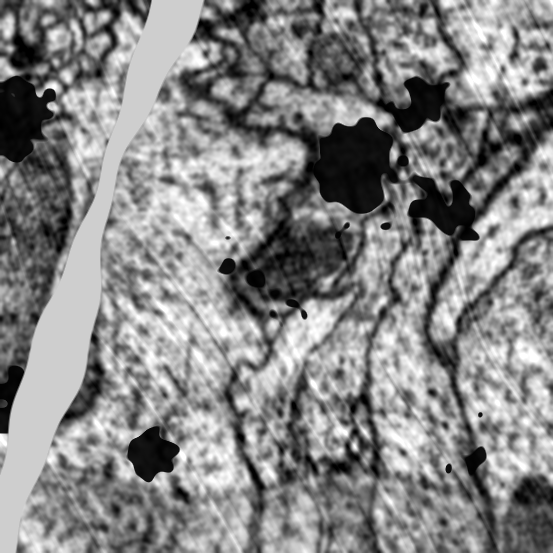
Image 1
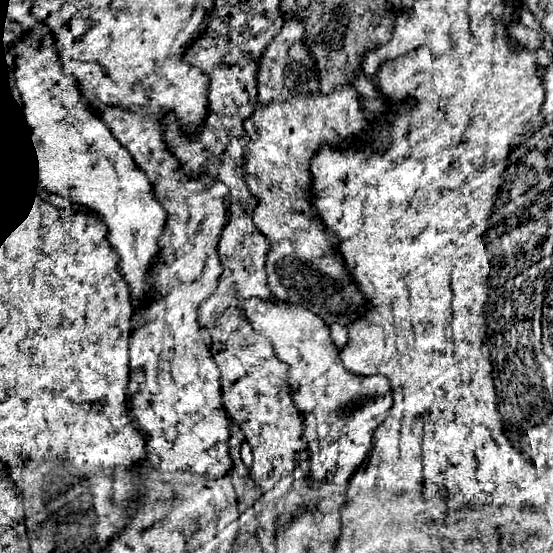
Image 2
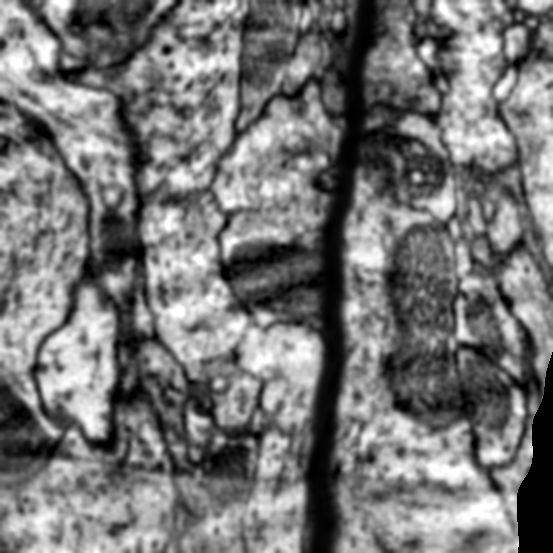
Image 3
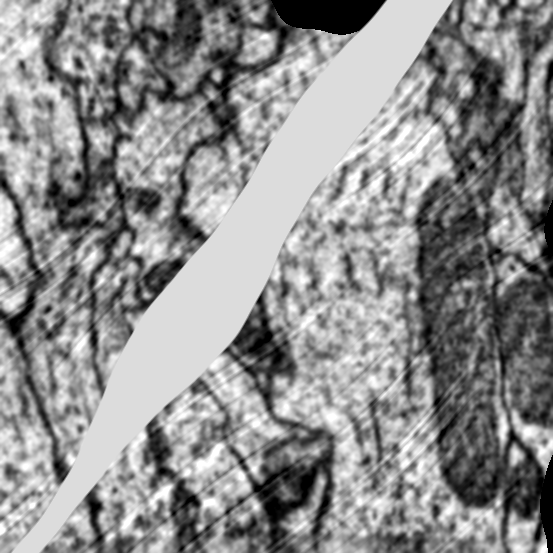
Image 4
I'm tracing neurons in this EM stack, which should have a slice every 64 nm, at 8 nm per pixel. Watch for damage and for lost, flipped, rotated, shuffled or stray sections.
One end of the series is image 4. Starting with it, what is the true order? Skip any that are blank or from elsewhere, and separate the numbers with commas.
4, 2, 1, 3

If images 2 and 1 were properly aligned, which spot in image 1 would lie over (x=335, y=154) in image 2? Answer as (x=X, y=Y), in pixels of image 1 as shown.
(x=297, y=127)

